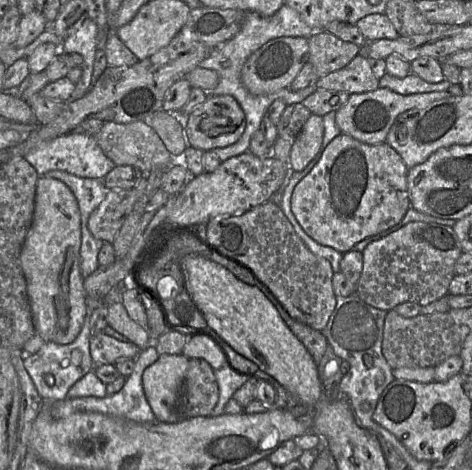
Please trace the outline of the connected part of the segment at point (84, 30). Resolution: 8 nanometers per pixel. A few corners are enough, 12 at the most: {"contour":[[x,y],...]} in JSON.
{"contour":[[87,17],[58,46],[83,57],[82,76],[70,100],[89,92],[97,46],[96,23]]}

